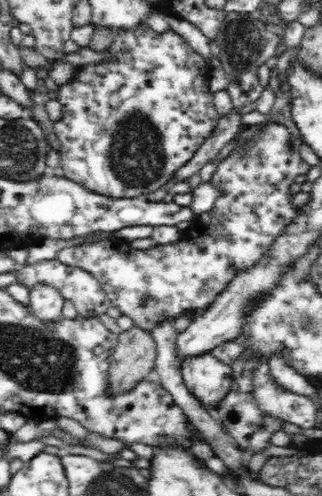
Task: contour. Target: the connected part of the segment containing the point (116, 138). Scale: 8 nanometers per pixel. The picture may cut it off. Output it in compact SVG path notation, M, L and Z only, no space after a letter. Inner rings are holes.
M141 24L140 27L134 29L115 30L115 37L116 43L112 45L111 50L106 50L108 54L112 54L110 61L100 61L100 63L79 67L72 81L59 86L57 89L57 100L62 104L63 109L60 119L53 123L53 131L59 143L60 158L62 158L58 173L65 178L78 182L98 195L115 197L116 199L138 198L144 193L160 189L162 185L164 186L166 182L170 181L176 169L182 167L182 164L185 164L193 156L193 153L200 149L200 145L210 137L210 134L216 129L221 115L215 108L213 93L208 88L209 62L194 51L174 30L170 29L164 33L158 33L148 24Z

